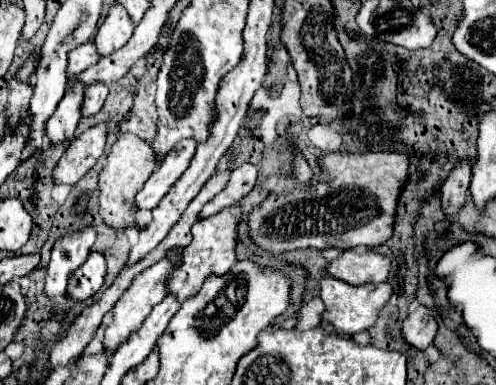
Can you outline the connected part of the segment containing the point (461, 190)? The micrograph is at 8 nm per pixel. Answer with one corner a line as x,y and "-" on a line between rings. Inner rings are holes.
468,159
460,161
458,165
454,165
454,169
448,173
446,181
440,187
442,193
442,209
452,215
458,213
460,207
466,201
468,195
468,185
470,185
470,177
472,177
472,163

